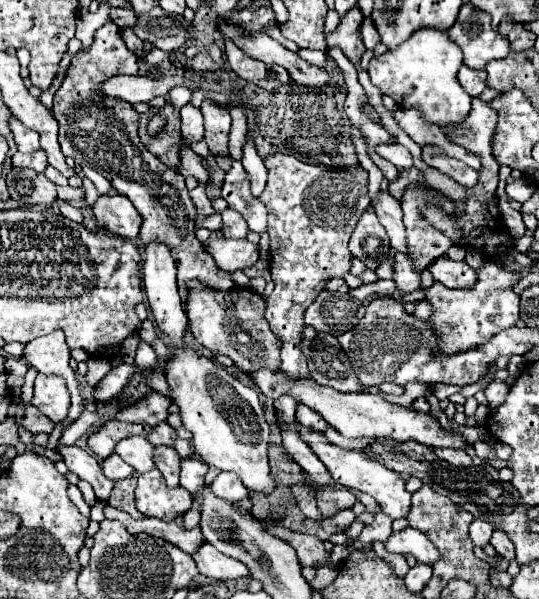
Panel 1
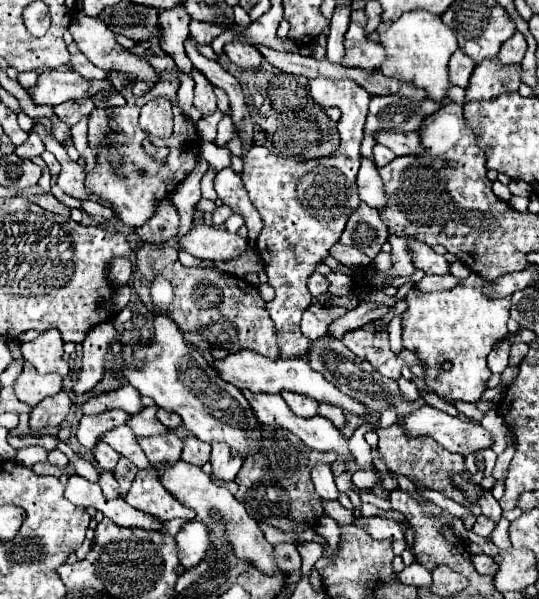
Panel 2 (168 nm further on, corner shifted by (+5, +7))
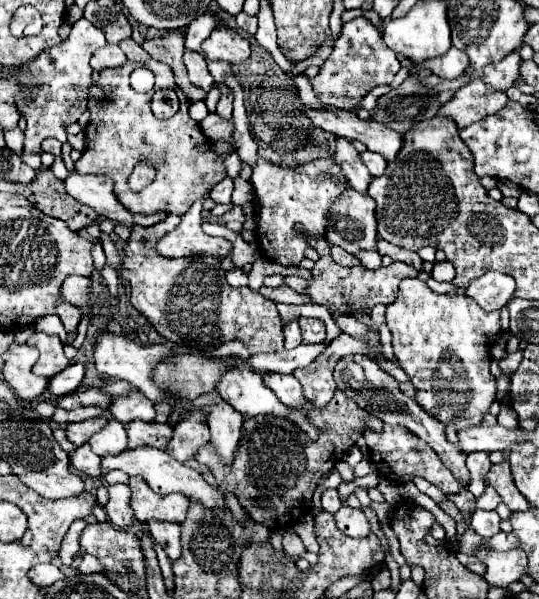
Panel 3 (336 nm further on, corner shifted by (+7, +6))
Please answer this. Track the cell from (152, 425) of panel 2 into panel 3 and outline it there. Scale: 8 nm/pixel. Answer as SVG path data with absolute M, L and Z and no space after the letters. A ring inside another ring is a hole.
M132 388L126 396L116 396L112 400L110 412L122 424L128 424L136 418L140 418L144 422L152 422L156 416L154 402L148 400L144 394L140 394L140 390L136 390L136 388Z

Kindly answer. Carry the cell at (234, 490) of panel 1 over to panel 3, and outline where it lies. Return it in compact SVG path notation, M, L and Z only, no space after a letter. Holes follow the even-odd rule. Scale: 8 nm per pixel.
M218 392L196 398L194 406L204 406L204 402L208 402L208 426L212 434L210 442L218 448L218 454L224 462L232 462L244 416L232 410L232 406L224 402Z

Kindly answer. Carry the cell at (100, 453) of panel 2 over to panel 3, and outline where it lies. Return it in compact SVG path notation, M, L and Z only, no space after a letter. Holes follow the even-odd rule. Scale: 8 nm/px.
M84 444L84 446L76 448L74 452L70 452L68 458L70 458L70 466L76 472L100 478L100 456L96 456L88 444Z

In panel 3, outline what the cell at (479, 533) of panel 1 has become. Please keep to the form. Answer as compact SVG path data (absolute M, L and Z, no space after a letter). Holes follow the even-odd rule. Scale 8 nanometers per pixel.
M476 510L472 514L472 528L482 538L492 538L500 532L500 516L494 510Z

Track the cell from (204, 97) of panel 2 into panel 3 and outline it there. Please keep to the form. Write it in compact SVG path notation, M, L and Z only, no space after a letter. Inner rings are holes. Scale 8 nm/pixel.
M186 50L184 52L184 64L188 68L188 74L190 74L190 80L194 84L198 84L202 90L210 90L210 86L214 84L214 78L212 74L208 72L208 66L206 66L206 60L202 54L198 52L192 52L192 50Z

